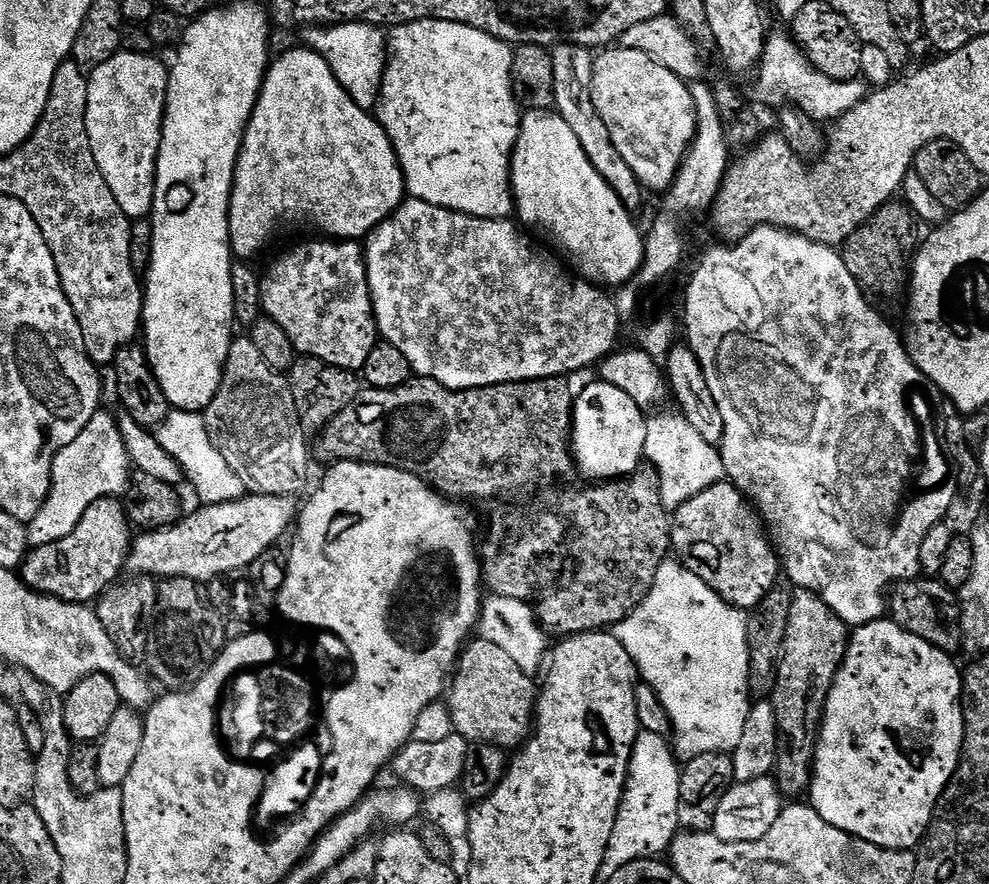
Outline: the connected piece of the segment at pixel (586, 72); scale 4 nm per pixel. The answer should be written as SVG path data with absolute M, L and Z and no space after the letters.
M558 44L551 49L552 65L554 66L554 98L553 107L563 118L570 130L582 143L582 150L590 159L590 164L598 170L603 180L610 185L611 189L619 196L619 200L626 206L629 212L636 214L644 204L645 189L640 180L634 174L626 160L618 154L613 139L610 138L610 130L606 122L598 114L594 106L593 94L593 72L595 55L588 48L580 47L577 44Z

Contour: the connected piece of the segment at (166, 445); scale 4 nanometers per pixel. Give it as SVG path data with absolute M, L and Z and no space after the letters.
M169 411L166 422L155 429L154 435L162 450L166 450L166 454L170 454L180 463L183 475L192 483L201 505L225 504L231 500L241 500L246 494L242 478L238 478L234 470L230 470L226 458L222 458L214 442L210 442L210 434L206 430L206 422L201 413Z

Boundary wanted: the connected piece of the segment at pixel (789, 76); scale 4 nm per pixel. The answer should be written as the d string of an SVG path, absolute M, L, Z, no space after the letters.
M787 31L776 32L773 36L771 33L765 39L764 53L760 58L758 71L755 73L755 76L756 92L766 103L780 104L785 100L788 103L785 105L795 106L803 115L816 122L821 122L820 120L834 122L842 114L854 110L854 106L858 106L858 102L862 102L870 92L869 85L860 78L854 80L831 80L826 78L826 74L822 74L822 70L818 70L809 62L804 52L796 45L796 41L792 39Z

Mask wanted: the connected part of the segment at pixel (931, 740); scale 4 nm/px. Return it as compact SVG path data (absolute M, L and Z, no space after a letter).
M881 618L861 624L851 633L848 652L840 663L838 674L832 683L828 701L824 707L824 718L820 726L820 735L816 742L816 758L812 765L812 787L810 789L811 807L818 815L826 818L830 826L838 826L851 836L862 838L874 846L882 846L890 850L912 850L919 845L928 832L928 824L932 821L932 812L936 803L950 782L954 770L960 764L960 751L964 745L964 709L962 707L962 672L952 661L953 657L938 646L918 638L918 634L910 634L902 630L890 618Z

